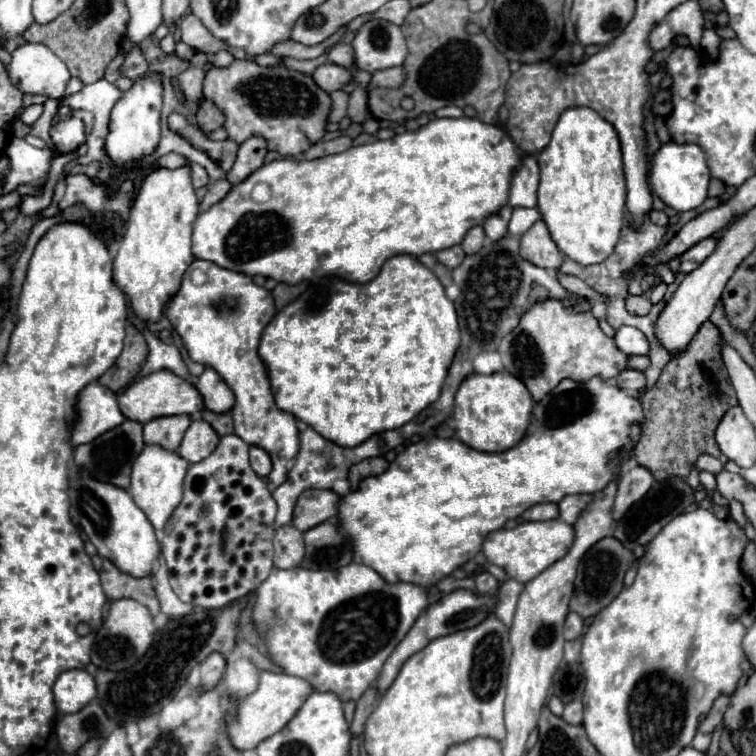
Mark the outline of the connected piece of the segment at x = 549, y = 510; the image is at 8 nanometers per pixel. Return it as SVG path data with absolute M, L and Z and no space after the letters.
M535 504L521 514L523 520L553 520L559 516L557 504Z

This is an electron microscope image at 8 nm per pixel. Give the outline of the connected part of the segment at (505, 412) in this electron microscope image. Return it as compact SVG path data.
M501 370L489 376L471 374L463 380L455 394L455 434L467 446L481 452L503 452L513 448L527 430L533 410L533 398L521 380Z

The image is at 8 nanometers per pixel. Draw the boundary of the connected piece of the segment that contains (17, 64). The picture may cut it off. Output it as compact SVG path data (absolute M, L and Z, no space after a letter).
M29 42L11 52L7 74L21 92L43 94L47 98L63 98L71 78L65 64L49 48Z

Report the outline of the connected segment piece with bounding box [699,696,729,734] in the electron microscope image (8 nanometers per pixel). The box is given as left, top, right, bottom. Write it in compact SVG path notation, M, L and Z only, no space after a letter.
M719 696L719 698L715 700L711 712L707 714L707 718L699 724L699 732L703 732L703 734L711 734L717 726L721 726L727 704L729 704L729 696Z

